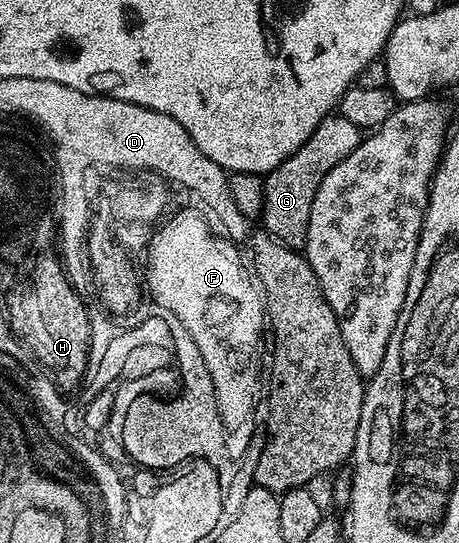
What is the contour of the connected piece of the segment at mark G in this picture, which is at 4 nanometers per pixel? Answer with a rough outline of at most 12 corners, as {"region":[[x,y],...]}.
{"region":[[331,114],[264,176],[261,227],[306,247],[320,182],[364,139]]}

